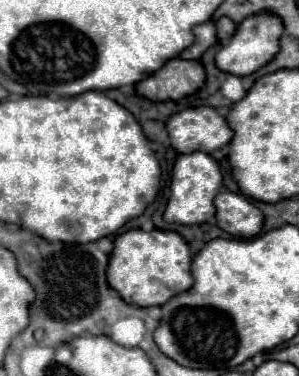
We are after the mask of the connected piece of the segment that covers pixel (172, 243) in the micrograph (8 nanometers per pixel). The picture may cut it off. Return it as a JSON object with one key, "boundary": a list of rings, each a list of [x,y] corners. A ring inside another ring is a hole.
{"boundary":[[[129,230],[115,240],[115,248],[109,258],[107,280],[127,304],[135,306],[163,306],[169,298],[189,290],[193,286],[191,276],[191,250],[181,234],[173,230]]]}

